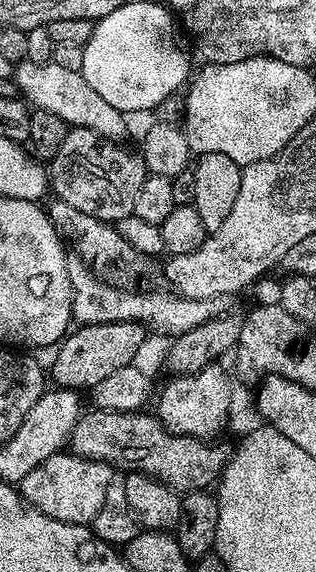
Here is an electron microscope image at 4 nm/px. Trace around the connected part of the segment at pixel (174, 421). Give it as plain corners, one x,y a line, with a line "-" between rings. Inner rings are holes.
214,363
194,373
183,373
174,376
173,381
165,385
165,390
156,398
156,416
172,433
213,439
217,432
229,421
229,412
233,409
233,381
224,369
224,364

